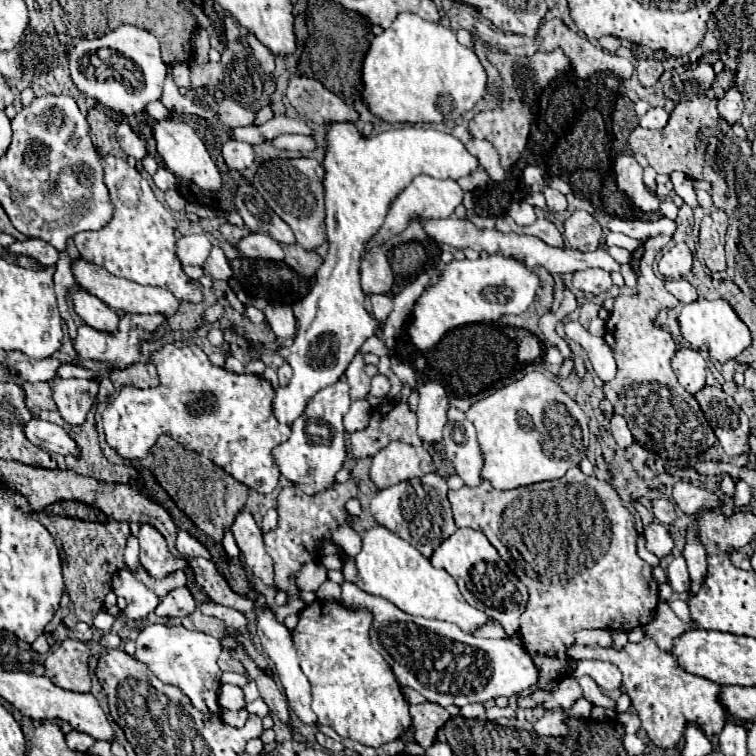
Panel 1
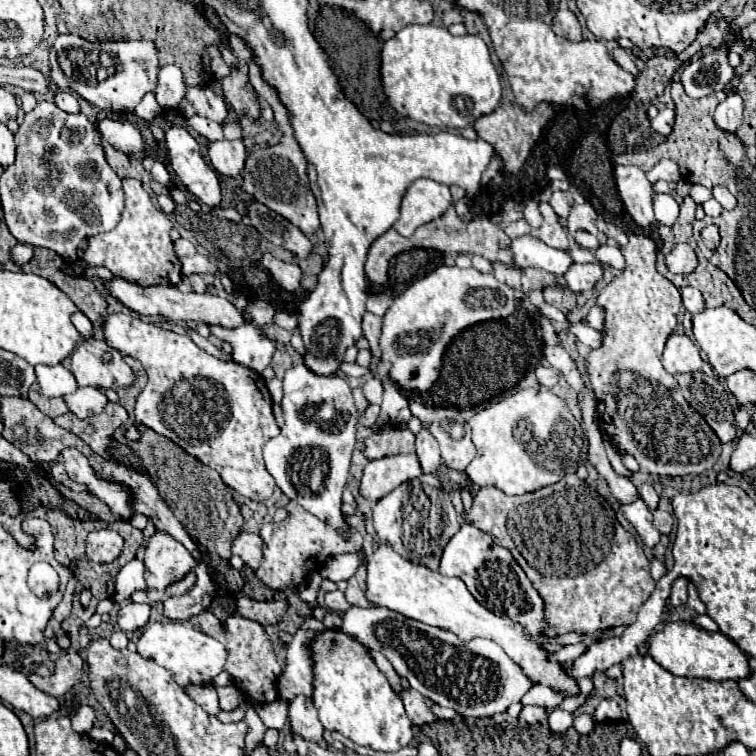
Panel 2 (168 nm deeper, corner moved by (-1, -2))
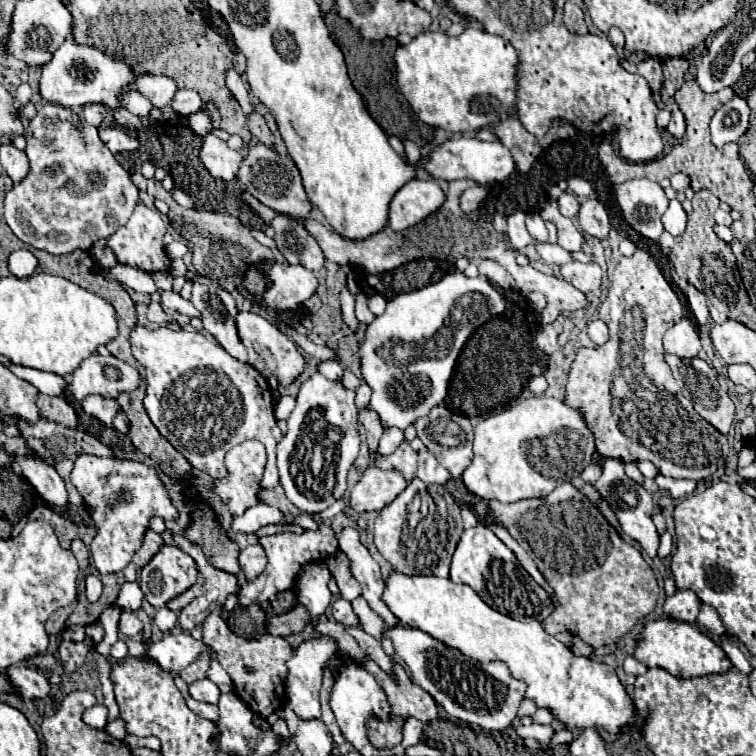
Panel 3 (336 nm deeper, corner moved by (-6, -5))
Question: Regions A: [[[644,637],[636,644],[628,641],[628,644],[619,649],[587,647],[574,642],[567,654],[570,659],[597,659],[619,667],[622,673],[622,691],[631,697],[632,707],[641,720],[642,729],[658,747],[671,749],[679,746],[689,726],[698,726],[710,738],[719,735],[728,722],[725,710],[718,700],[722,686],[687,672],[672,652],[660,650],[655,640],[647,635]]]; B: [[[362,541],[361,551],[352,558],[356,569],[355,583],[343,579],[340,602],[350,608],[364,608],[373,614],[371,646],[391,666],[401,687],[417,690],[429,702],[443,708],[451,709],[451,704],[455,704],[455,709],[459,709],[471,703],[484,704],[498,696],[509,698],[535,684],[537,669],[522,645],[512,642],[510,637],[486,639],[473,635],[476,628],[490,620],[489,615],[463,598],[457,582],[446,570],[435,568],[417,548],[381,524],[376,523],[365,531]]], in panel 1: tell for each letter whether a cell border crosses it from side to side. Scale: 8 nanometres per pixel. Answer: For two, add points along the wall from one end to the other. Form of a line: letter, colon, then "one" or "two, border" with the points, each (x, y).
A: one
B: two, border (353, 583), (366, 593), (388, 599), (407, 613), (443, 619), (472, 633)

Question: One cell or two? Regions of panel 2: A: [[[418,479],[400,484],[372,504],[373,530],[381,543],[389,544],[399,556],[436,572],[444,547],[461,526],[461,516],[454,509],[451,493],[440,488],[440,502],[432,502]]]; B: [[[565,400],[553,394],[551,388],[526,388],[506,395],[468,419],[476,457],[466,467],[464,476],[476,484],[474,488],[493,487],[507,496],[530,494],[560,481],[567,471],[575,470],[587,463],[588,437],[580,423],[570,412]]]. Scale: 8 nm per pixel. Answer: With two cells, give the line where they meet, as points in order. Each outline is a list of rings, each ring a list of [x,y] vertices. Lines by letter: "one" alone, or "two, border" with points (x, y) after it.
A: one
B: one

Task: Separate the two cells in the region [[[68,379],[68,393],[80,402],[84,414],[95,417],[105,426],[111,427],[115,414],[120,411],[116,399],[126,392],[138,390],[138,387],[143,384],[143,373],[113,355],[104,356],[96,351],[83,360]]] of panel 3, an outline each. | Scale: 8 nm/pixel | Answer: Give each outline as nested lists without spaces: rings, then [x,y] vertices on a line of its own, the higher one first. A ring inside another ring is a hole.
[[[96,351],[68,379],[68,393],[80,402],[94,394],[117,399],[126,392],[136,391],[143,384],[143,373],[113,355],[104,356]]]
[[[89,395],[80,401],[84,414],[99,419],[107,427],[111,427],[115,414],[120,411],[119,402],[113,398],[105,398],[102,395]]]

